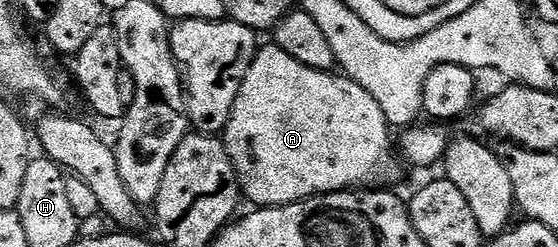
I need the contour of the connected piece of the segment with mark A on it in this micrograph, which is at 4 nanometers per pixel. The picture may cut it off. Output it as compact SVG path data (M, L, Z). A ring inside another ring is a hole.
M273 45L263 46L254 56L252 65L244 77L244 85L240 85L240 93L234 102L230 120L224 132L226 152L230 154L232 165L238 174L240 191L243 196L251 199L251 204L258 207L279 207L285 203L298 203L301 199L313 199L316 195L330 195L333 191L348 191L351 189L374 189L379 185L394 185L398 179L398 167L390 160L390 134L392 128L387 123L380 105L372 101L372 93L364 93L356 81L346 78L334 71L317 71L308 65L300 65L296 57L288 57L284 49Z

